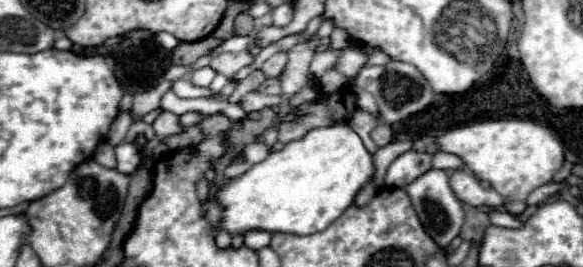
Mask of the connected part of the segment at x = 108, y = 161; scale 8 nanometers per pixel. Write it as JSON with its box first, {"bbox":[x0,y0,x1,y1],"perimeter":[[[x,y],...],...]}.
{"bbox":[94,141,116,169],"perimeter":[[[102,141],[102,143],[96,147],[96,151],[94,151],[94,159],[96,159],[98,163],[102,163],[104,167],[110,167],[110,169],[114,169],[114,167],[116,167],[114,147],[112,147],[112,145],[108,145],[106,141]]]}

